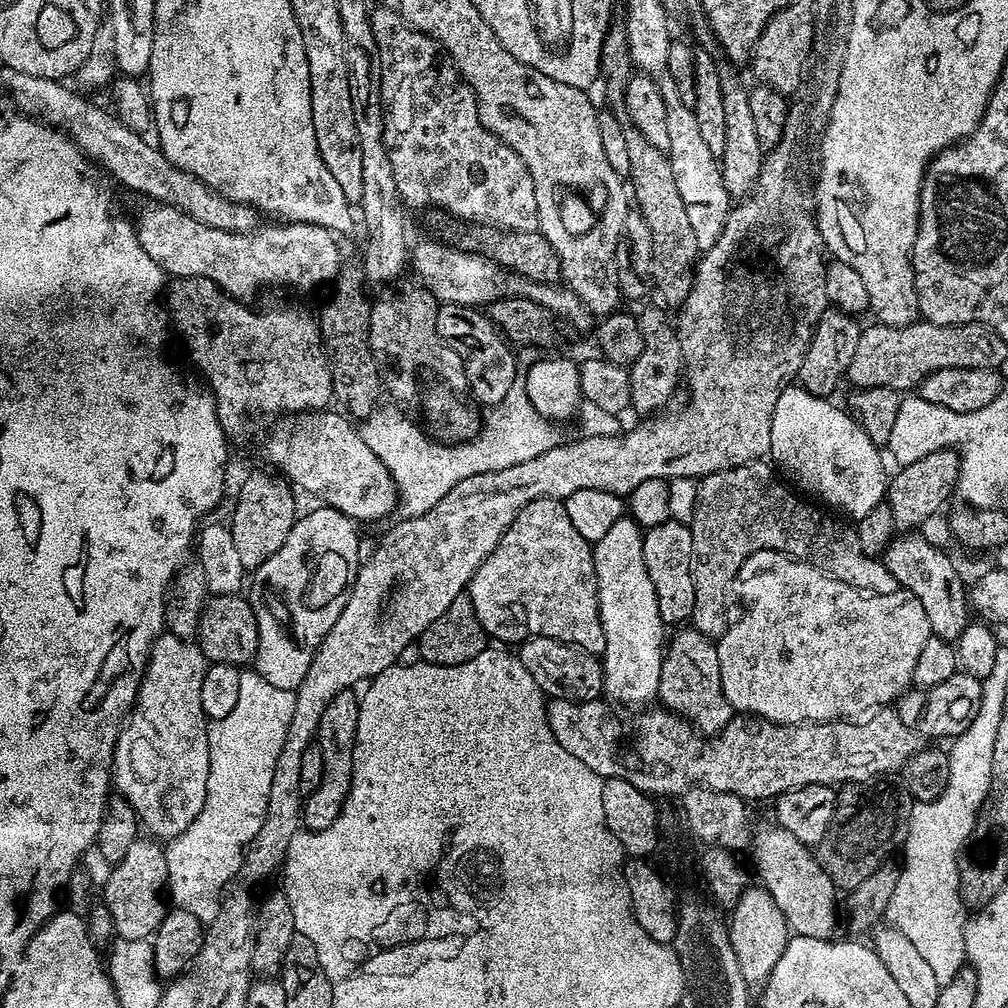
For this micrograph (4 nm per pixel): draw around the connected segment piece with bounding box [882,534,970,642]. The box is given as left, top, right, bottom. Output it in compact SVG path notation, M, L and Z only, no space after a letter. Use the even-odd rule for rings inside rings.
M897 534L893 536L884 552L882 562L890 574L900 584L903 591L914 594L922 602L922 610L928 619L932 635L949 642L955 640L966 630L970 622L968 608L970 600L966 595L966 584L960 577L955 564L924 536L918 534Z

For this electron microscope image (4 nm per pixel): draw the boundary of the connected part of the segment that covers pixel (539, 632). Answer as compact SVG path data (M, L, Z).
M530 501L467 585L474 614L489 637L496 642L523 642L531 636L545 636L586 652L603 653L606 638L598 610L592 549L593 545L574 530L561 501Z

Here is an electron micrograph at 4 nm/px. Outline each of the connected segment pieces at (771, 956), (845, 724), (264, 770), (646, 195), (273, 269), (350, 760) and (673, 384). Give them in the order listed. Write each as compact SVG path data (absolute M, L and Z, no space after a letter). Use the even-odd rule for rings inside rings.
M749 886L728 916L728 937L738 959L739 972L749 989L761 989L770 970L777 965L788 945L790 929L774 898L762 886Z
M552 698L547 701L547 706L550 730L554 730L554 738L558 738L558 746L562 746L562 750L574 754L574 758L578 758L578 762L586 762L586 766L590 766L590 770L594 770L594 774L603 776L605 780L609 780L610 778L622 778L626 782L638 786L638 790L648 793L648 795L653 798L658 798L658 795L676 796L676 798L680 798L683 797L689 788L699 786L701 788L711 788L714 792L729 792L730 794L739 796L740 799L745 802L768 799L768 801L771 801L773 798L783 794L783 792L789 792L790 790L801 788L802 786L814 786L815 784L847 786L850 784L876 782L881 778L891 777L888 775L890 775L891 772L899 773L901 769L903 769L904 763L918 751L918 737L916 733L906 726L906 722L902 722L902 718L895 710L888 706L873 711L871 715L861 719L859 722L846 719L830 720L827 722L809 722L807 724L775 724L769 720L762 720L754 716L745 715L743 718L733 718L729 724L719 732L719 735L713 735L711 738L705 738L703 735L698 734L696 728L694 728L684 716L669 711L663 706L649 707L647 710L644 710L649 710L649 712L642 713L633 724L628 720L620 720L619 714L612 712L612 709L614 709L613 705L600 698L594 700L557 700Z
M254 670L241 671L240 678L238 702L235 703L234 710L226 718L213 720L208 725L210 778L206 782L206 802L192 825L181 836L169 839L164 848L168 871L166 892L171 903L194 914L205 926L218 918L224 887L243 862L245 848L258 834L266 818L267 798L273 781L275 762L282 751L294 711L295 692L270 686L270 682L266 682L266 678L262 678Z
M625 127L624 133L630 153L630 192L634 197L635 207L636 204L640 207L637 208L639 215L643 216L652 231L652 282L657 293L660 291L673 306L679 306L692 290L702 249L694 238L694 226L690 226L682 194L678 194L678 182L674 182L674 170L668 161L667 151L651 144L637 128Z
M144 202L137 210L136 218L134 217L136 237L142 250L146 250L146 254L150 254L150 258L154 258L154 262L158 262L169 277L201 276L214 282L220 291L227 292L233 298L248 298L244 296L258 291L259 288L268 288L271 284L281 284L284 288L297 288L300 292L308 292L319 284L327 285L335 281L342 267L342 259L340 260L340 248L336 245L337 237L331 227L287 222L276 222L271 226L273 228L261 227L250 232L218 230L214 226L206 226L206 222L198 222L198 218L178 210L173 204L159 202Z
M348 688L335 694L322 713L314 741L314 744L320 747L322 752L322 782L303 801L302 824L305 829L314 832L326 830L336 821L338 814L344 808L354 770L354 742L358 734L359 709L360 696L352 688Z
M648 308L644 313L639 313L640 329L644 345L642 354L630 366L628 377L630 378L630 394L632 395L631 407L637 408L644 414L656 414L672 400L676 387L682 384L682 369L684 359L680 343L676 337L675 323L660 308Z

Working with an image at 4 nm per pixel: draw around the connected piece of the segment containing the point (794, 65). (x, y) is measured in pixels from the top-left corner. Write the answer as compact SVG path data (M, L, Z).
M789 6L776 13L770 23L762 30L755 48L752 49L750 65L756 71L761 85L773 88L781 94L792 94L799 89L806 76L806 65L812 51L811 7L796 9Z

